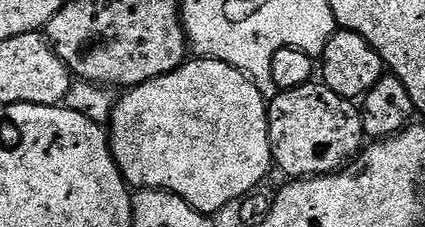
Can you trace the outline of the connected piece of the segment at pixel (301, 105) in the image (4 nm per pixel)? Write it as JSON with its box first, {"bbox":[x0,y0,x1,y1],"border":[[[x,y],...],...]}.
{"bbox":[268,81,365,179],"border":[[[313,81],[273,96],[268,104],[268,132],[277,172],[285,171],[292,179],[333,175],[349,166],[365,146],[361,108],[353,100],[338,97],[323,81]]]}

